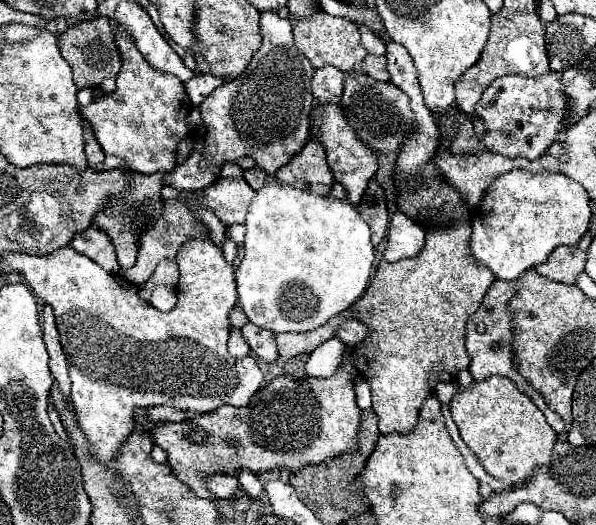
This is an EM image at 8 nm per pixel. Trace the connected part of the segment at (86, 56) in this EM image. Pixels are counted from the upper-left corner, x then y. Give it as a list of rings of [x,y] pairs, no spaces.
[[[98,16],[94,20],[70,26],[58,40],[64,60],[74,72],[74,84],[78,88],[98,88],[104,78],[116,78],[120,70],[120,54],[114,40],[114,30],[108,18]]]

